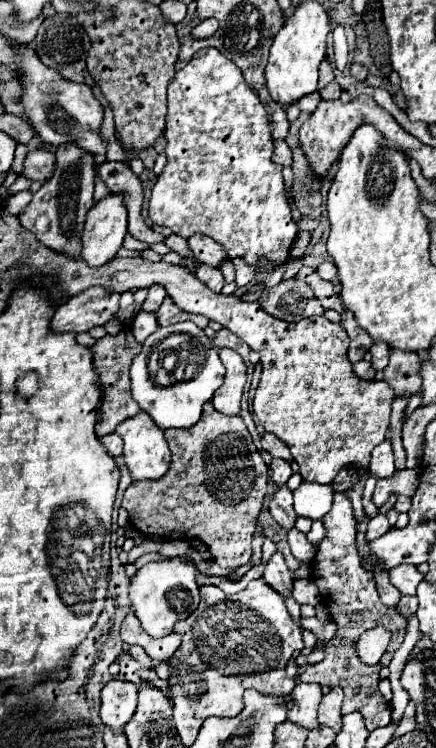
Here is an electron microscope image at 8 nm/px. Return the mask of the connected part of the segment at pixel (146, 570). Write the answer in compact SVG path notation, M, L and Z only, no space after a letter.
M188 555L150 561L134 573L128 585L128 597L134 609L134 615L140 619L140 625L148 635L164 637L172 633L174 623L186 619L198 607L200 603L198 583L196 583L198 575L200 575L200 569Z

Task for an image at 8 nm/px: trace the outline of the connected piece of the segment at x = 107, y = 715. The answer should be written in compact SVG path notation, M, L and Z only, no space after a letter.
M112 679L104 685L100 699L102 699L100 705L102 723L112 727L114 731L120 731L136 711L138 687L130 681Z

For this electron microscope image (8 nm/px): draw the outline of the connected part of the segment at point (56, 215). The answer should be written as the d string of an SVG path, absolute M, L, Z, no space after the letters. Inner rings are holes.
M64 143L56 149L56 171L50 179L42 183L42 187L34 193L34 199L30 205L18 215L20 223L32 231L38 241L54 251L66 253L68 257L78 257L80 255L80 237L84 229L84 217L88 209L94 205L92 195L94 195L94 177L96 177L96 163L94 155L78 147L76 143ZM40 215L46 215L50 219L50 227L46 233L40 233L36 229L36 219Z

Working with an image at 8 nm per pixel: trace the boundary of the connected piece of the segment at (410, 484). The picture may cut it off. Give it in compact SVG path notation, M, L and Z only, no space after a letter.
M400 469L394 471L394 475L378 479L372 501L382 507L390 495L406 495L412 498L420 483L420 472L418 469Z

